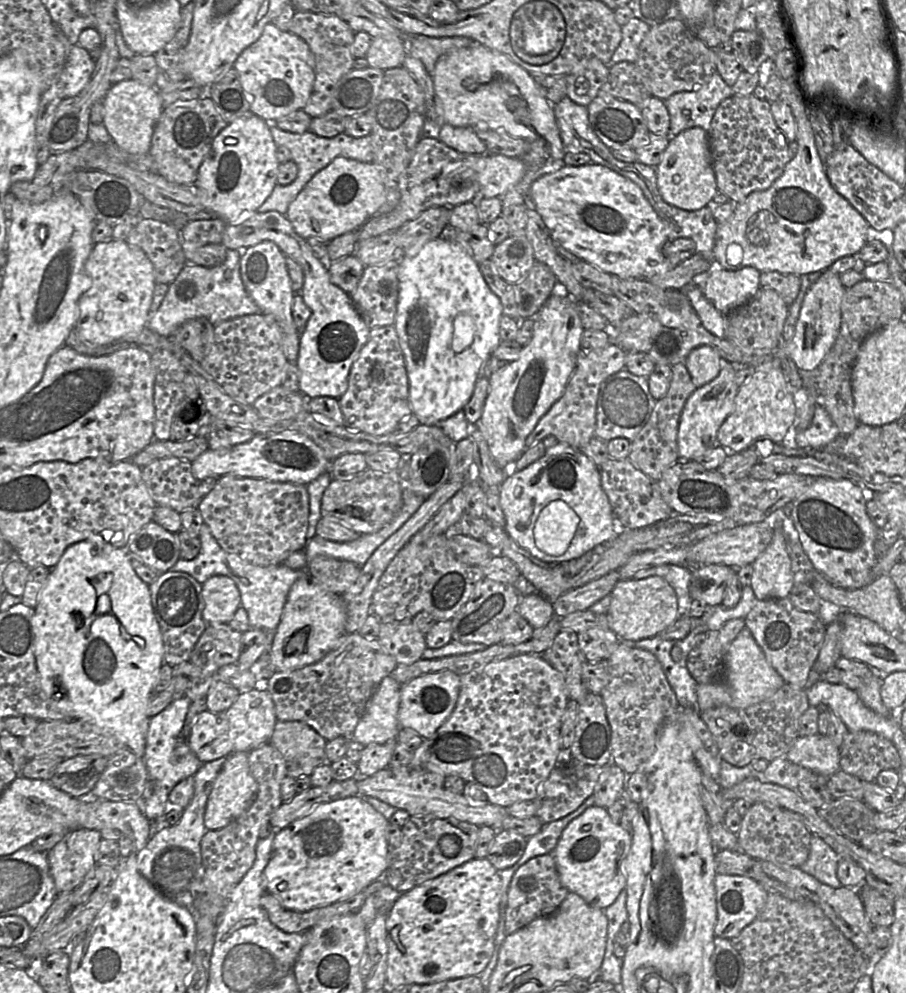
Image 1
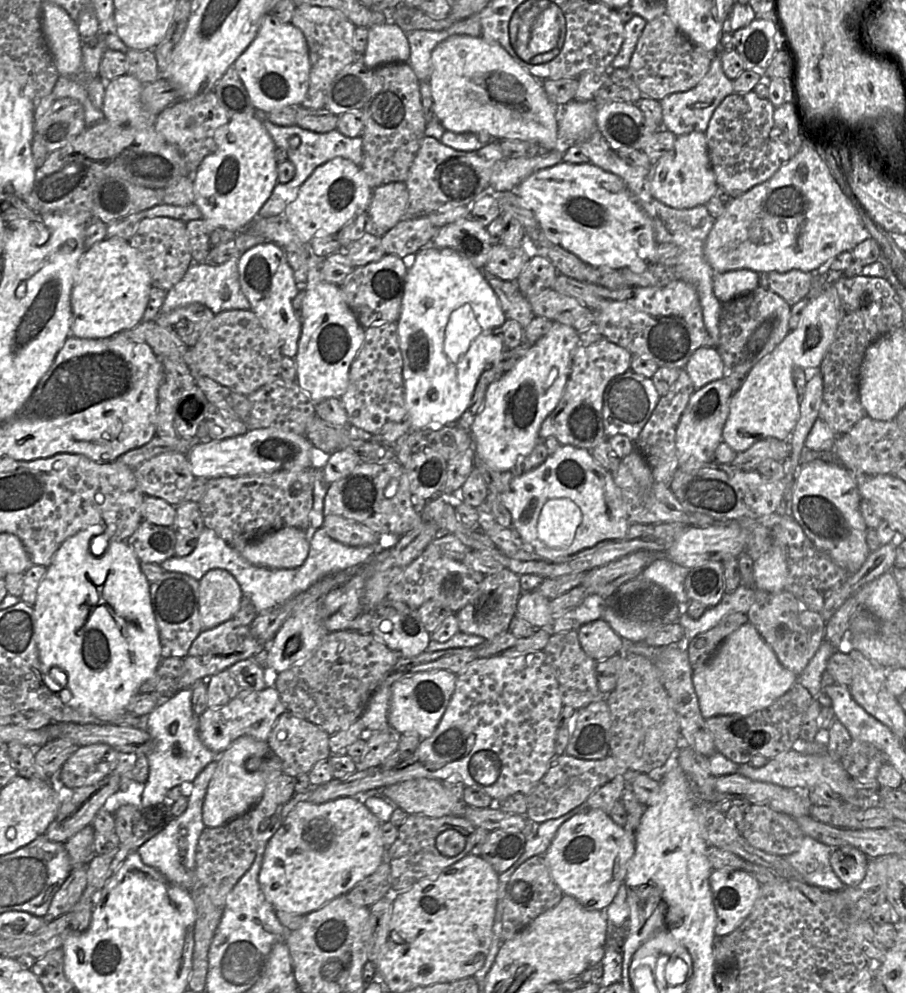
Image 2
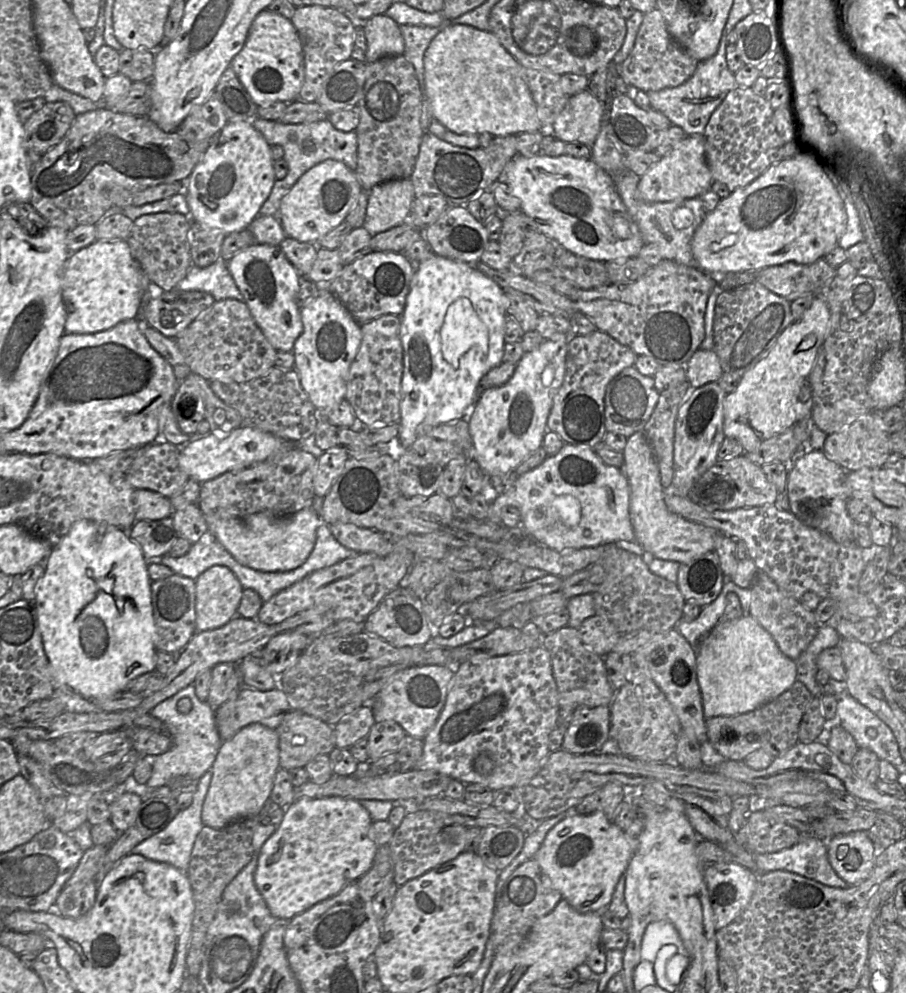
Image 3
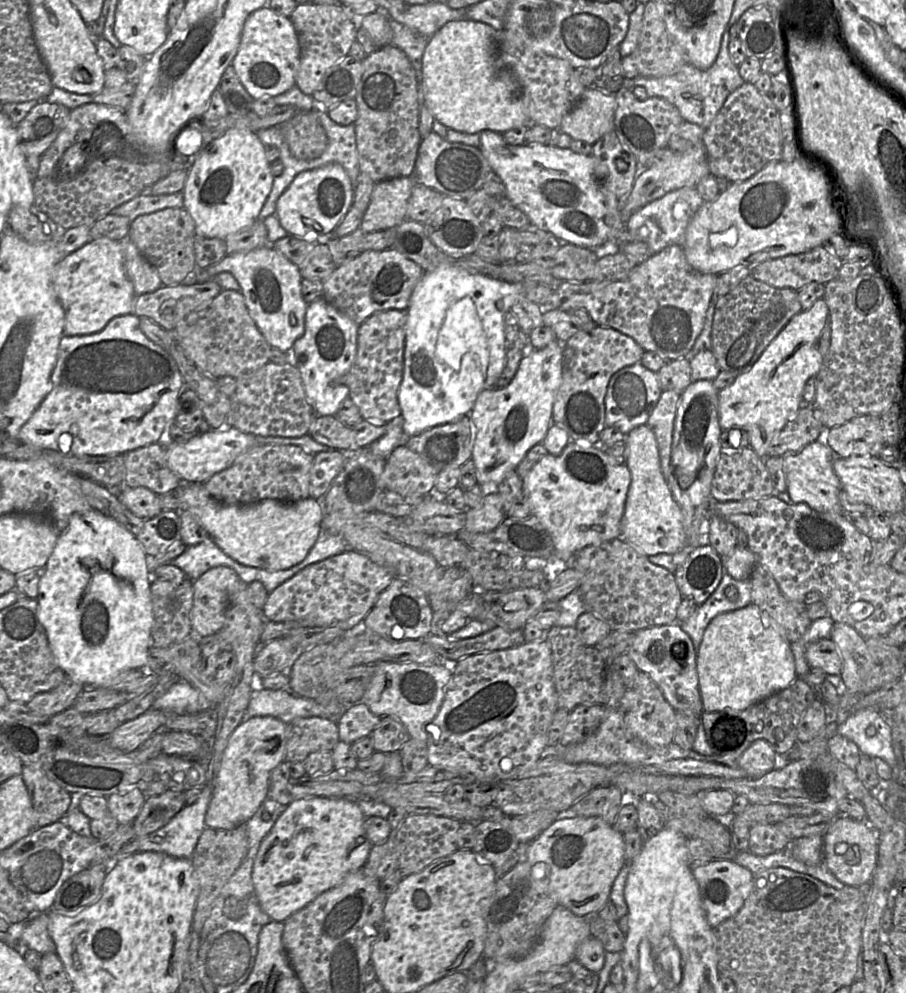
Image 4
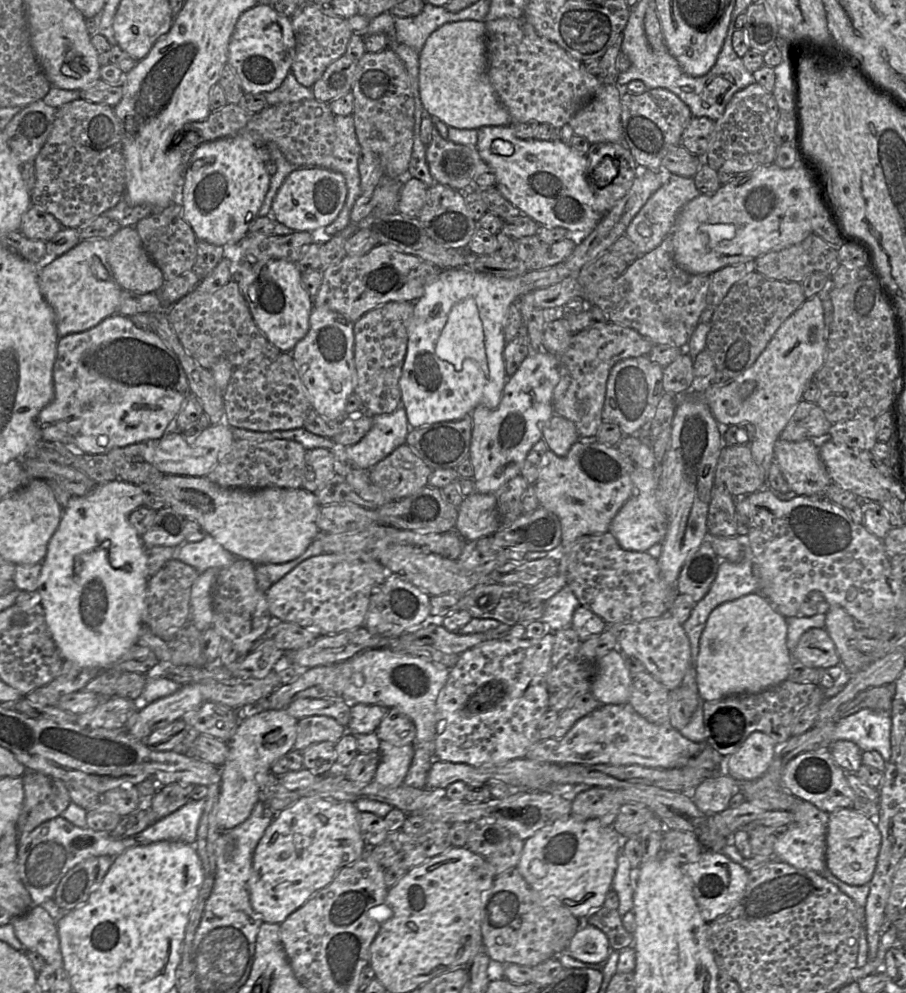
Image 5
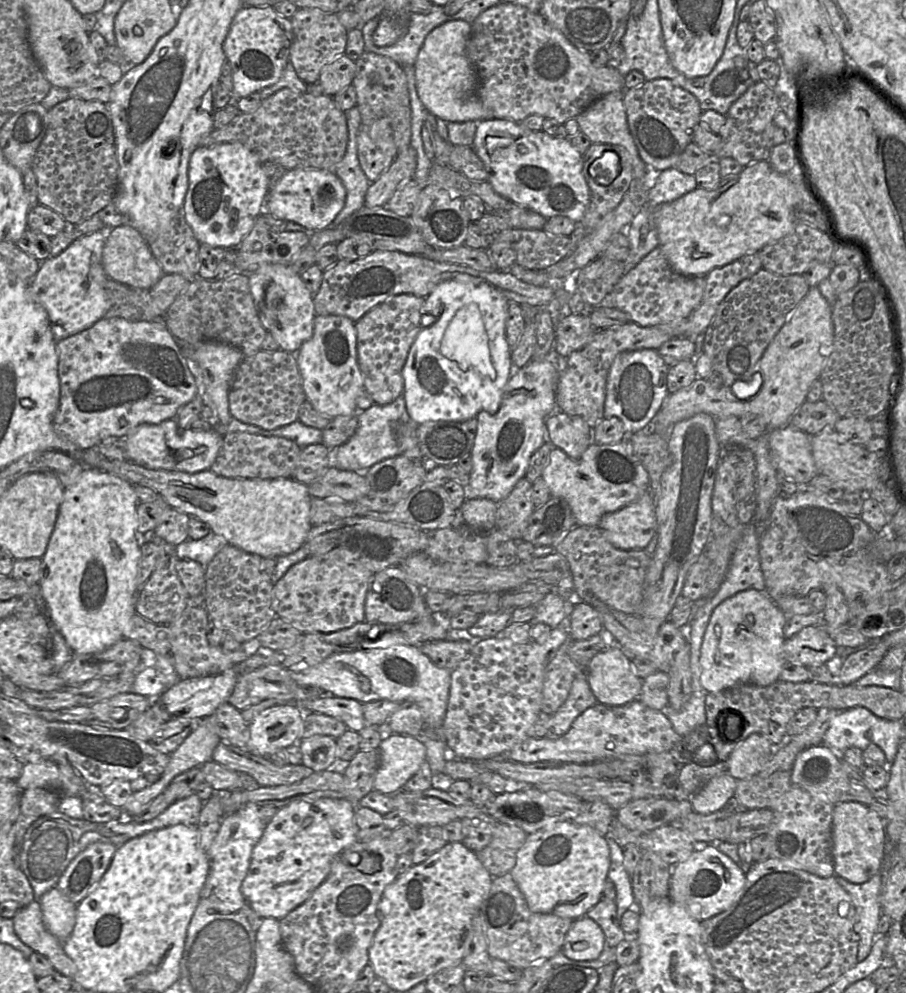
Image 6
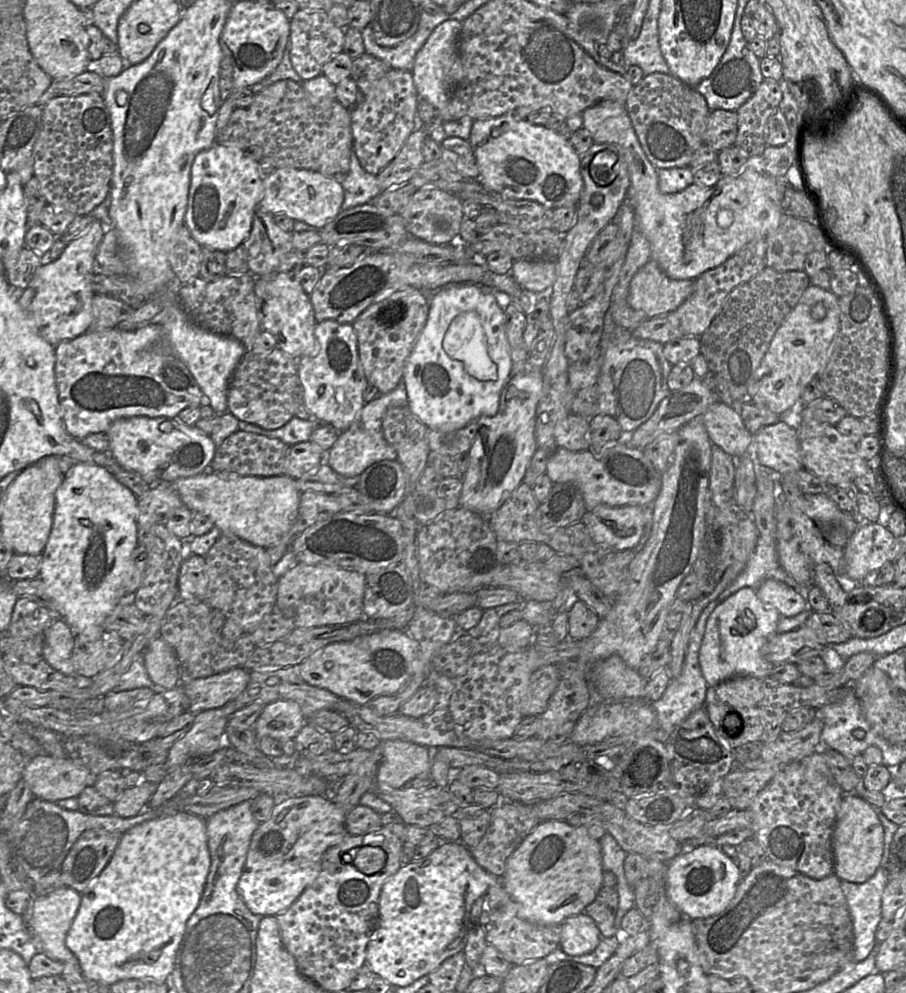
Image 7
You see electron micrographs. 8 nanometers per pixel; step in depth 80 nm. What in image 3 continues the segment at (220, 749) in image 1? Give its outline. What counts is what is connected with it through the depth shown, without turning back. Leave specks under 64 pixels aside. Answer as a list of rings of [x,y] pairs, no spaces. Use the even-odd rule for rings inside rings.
[[[240,686],[239,689],[231,693],[227,701],[214,710],[214,715],[218,734],[224,742],[249,724],[259,723],[268,728],[276,729],[284,716],[292,710],[287,696],[280,688],[259,691]]]

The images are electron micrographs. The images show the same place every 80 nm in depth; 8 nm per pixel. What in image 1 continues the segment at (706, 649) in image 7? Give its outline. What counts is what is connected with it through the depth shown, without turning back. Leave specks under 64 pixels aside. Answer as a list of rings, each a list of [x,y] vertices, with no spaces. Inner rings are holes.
[[[745,627],[731,643],[724,660],[722,679],[710,684],[698,684],[697,697],[700,711],[716,706],[745,709],[773,696],[786,683],[770,665],[764,652]]]

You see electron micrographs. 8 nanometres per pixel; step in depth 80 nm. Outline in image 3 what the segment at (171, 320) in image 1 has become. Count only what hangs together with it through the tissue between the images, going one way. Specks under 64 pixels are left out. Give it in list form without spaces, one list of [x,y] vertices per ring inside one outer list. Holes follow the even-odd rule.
[[[223,259],[207,267],[192,265],[175,289],[206,292],[215,301],[234,299],[244,302],[244,297],[228,270],[227,261]]]

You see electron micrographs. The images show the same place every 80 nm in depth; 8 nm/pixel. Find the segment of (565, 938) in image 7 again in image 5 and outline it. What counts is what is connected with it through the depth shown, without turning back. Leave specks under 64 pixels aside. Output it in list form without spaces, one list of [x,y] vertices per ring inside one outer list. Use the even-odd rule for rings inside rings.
[[[588,923],[578,928],[566,949],[572,958],[591,964],[606,962],[611,951],[614,950],[611,950],[607,936]]]

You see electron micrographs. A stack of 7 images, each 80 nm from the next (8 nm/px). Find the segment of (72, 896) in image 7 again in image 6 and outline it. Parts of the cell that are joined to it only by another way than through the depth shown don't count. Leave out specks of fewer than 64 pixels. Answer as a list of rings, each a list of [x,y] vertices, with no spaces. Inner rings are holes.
[[[56,886],[35,901],[41,906],[45,927],[63,944],[74,929],[77,905],[67,899]]]

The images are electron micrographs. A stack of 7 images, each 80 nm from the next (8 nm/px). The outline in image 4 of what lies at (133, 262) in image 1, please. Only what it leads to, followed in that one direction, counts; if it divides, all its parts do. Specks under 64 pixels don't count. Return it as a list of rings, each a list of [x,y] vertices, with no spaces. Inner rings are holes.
[[[92,239],[66,255],[53,274],[55,295],[65,311],[64,336],[88,335],[101,331],[114,317],[133,314],[133,285],[126,275],[121,242]]]

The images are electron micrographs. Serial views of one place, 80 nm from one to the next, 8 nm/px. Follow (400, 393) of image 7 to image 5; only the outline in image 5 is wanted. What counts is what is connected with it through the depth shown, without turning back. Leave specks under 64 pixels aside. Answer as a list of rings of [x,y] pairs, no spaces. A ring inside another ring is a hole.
[[[402,404],[392,413],[372,416],[372,427],[368,433],[356,444],[343,449],[345,460],[352,466],[361,470],[369,470],[392,453],[397,447],[406,444],[410,431],[406,411]]]

